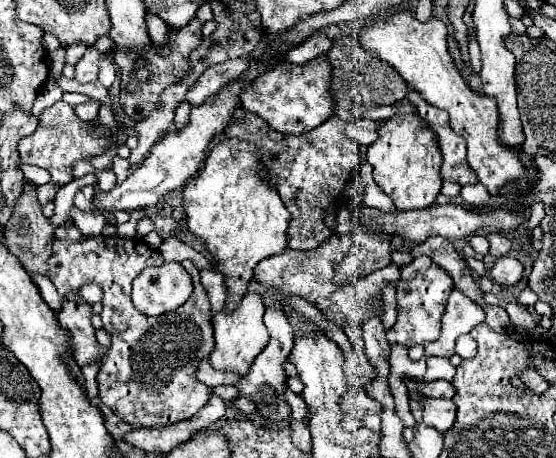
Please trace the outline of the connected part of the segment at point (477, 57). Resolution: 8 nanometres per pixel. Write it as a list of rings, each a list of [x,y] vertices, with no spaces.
[[[469,33],[469,55],[471,55],[471,65],[475,71],[481,71],[481,53],[479,53],[479,43],[477,39]]]

